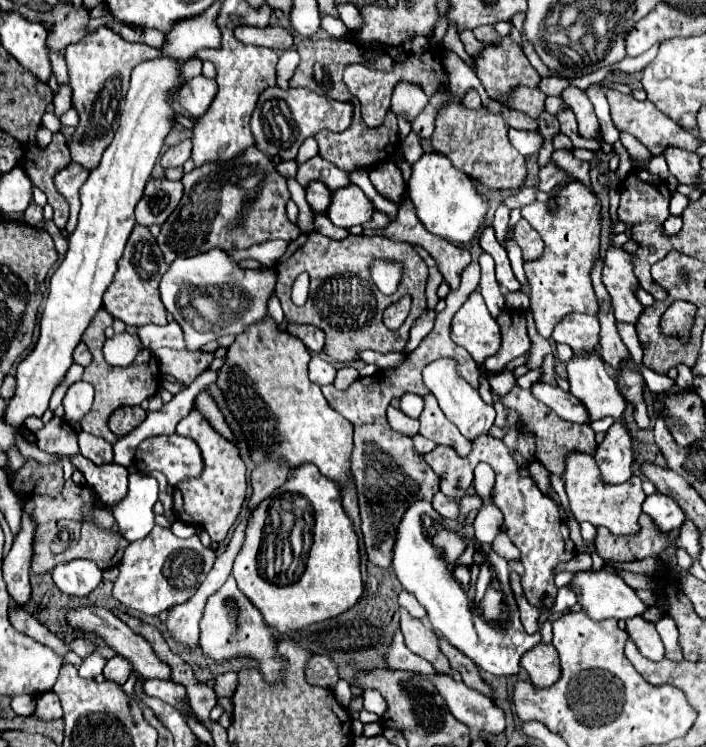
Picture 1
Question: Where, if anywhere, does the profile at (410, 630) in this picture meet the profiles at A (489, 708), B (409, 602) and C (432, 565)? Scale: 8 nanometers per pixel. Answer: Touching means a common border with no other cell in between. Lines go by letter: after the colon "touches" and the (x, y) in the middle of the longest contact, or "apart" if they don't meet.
A: touches (443, 673)
B: touches (410, 614)
C: touches (432, 627)

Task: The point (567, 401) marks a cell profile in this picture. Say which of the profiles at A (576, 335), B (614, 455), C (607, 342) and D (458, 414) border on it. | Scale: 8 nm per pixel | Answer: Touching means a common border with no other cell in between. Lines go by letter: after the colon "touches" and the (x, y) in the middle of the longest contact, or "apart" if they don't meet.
A: apart
B: apart
C: apart
D: apart

